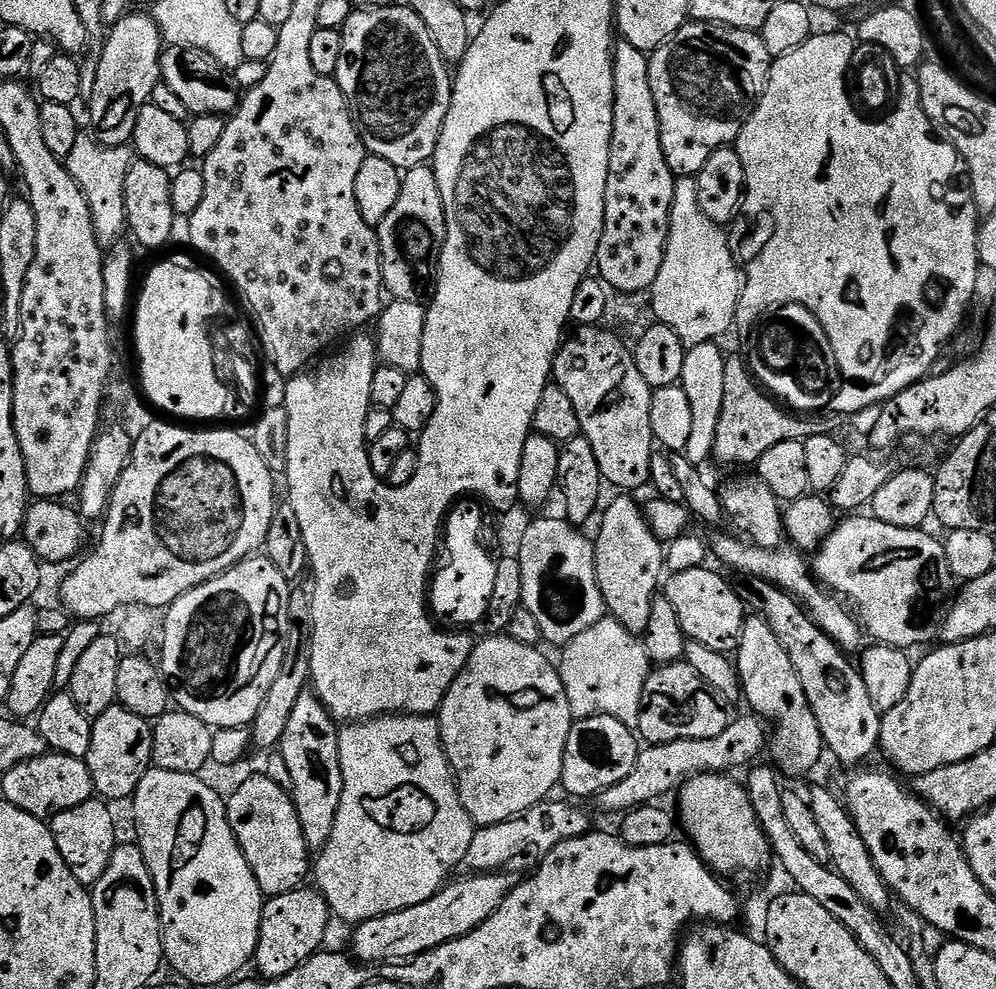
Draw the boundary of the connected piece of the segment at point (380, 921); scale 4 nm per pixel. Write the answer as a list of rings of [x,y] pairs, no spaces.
[[[504,870],[464,874],[461,880],[445,883],[426,902],[418,902],[418,906],[406,906],[406,910],[363,920],[355,925],[351,955],[365,966],[407,962],[426,950],[434,950],[459,936],[470,934],[470,930],[482,926],[482,922],[494,914],[494,910],[516,887],[517,877],[508,874]]]

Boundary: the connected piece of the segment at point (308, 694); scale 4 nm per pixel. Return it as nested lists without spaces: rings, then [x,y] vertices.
[[[306,690],[302,698],[294,705],[294,711],[290,713],[290,722],[286,722],[286,734],[282,734],[278,745],[278,755],[286,758],[286,767],[290,770],[290,782],[292,783],[290,795],[298,822],[302,822],[302,834],[306,838],[309,849],[319,850],[323,848],[334,828],[334,818],[338,814],[338,802],[342,798],[342,766],[338,754],[338,742],[340,733],[337,721],[333,720],[326,706],[317,698],[315,691]]]

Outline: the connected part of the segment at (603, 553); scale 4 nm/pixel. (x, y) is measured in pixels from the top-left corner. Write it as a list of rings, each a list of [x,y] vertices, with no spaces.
[[[620,494],[603,509],[599,517],[600,529],[594,535],[598,590],[602,590],[607,615],[613,616],[626,630],[643,637],[650,623],[650,602],[658,595],[666,572],[665,545],[654,533],[645,516],[645,509],[631,500],[631,495]]]

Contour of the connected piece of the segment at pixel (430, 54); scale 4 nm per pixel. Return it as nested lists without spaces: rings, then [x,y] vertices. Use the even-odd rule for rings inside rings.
[[[396,2],[381,8],[357,7],[346,18],[340,37],[342,54],[334,79],[352,109],[365,149],[401,170],[427,165],[436,154],[440,131],[450,110],[454,80],[438,46],[434,46],[434,38],[430,38],[430,30],[426,30],[426,22],[412,8],[399,8]]]

